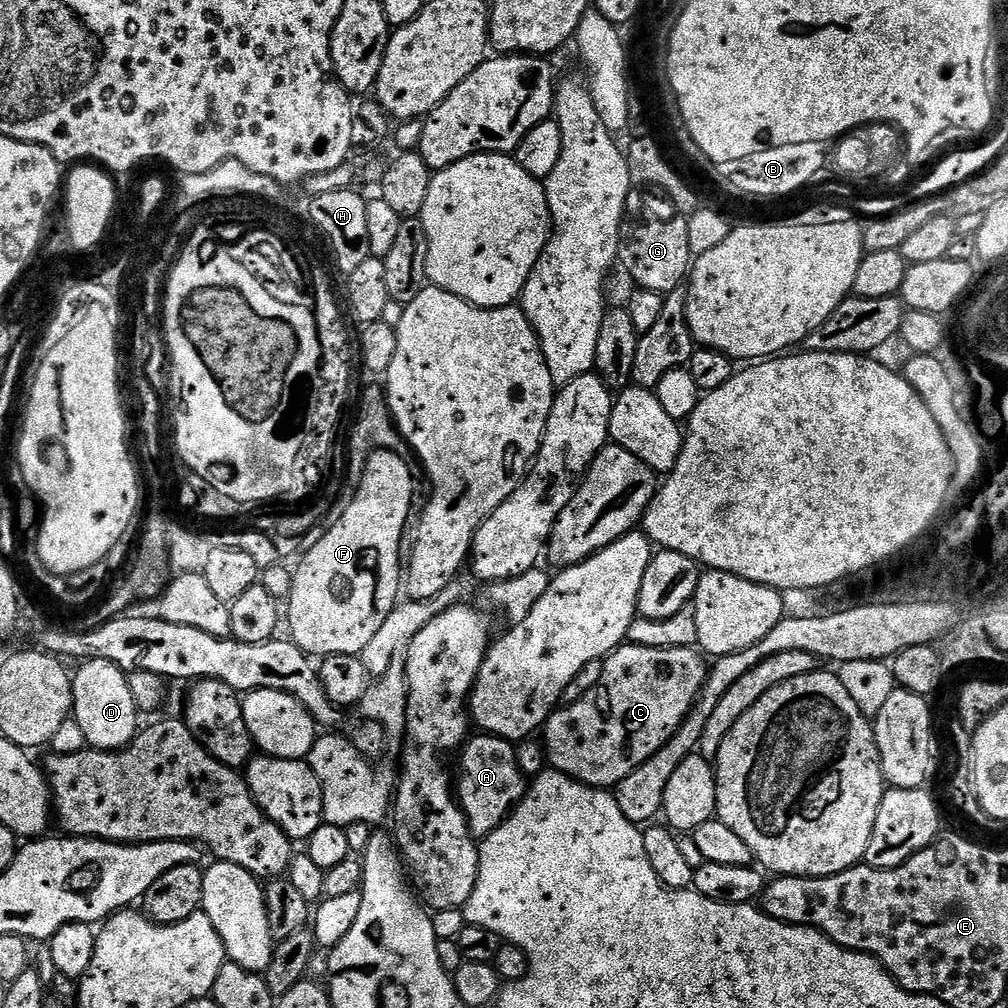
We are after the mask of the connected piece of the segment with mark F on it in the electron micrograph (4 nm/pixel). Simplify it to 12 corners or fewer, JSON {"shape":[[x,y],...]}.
{"shape":[[367,453],[356,500],[292,573],[286,628],[360,656],[402,596],[416,484]]}

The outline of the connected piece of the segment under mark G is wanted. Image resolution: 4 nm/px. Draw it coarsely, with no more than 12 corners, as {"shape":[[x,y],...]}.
{"shape":[[625,219],[619,263],[665,294],[694,257],[687,219]]}

